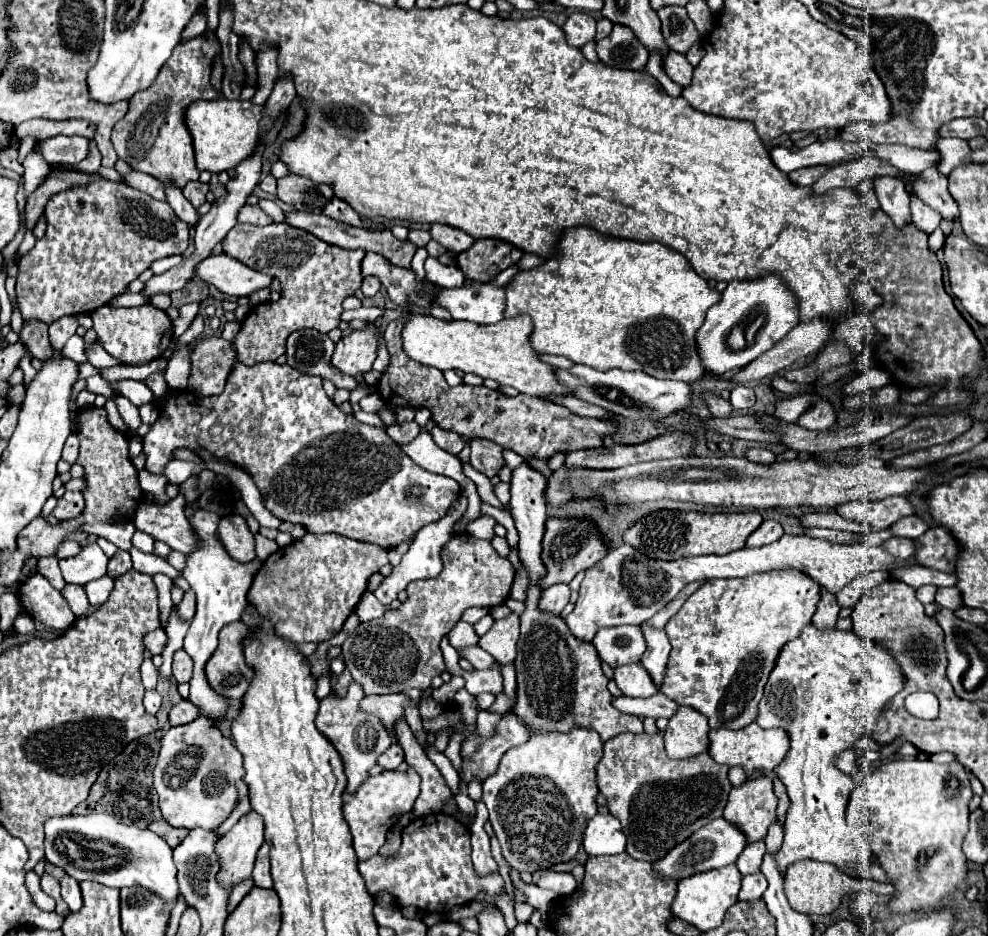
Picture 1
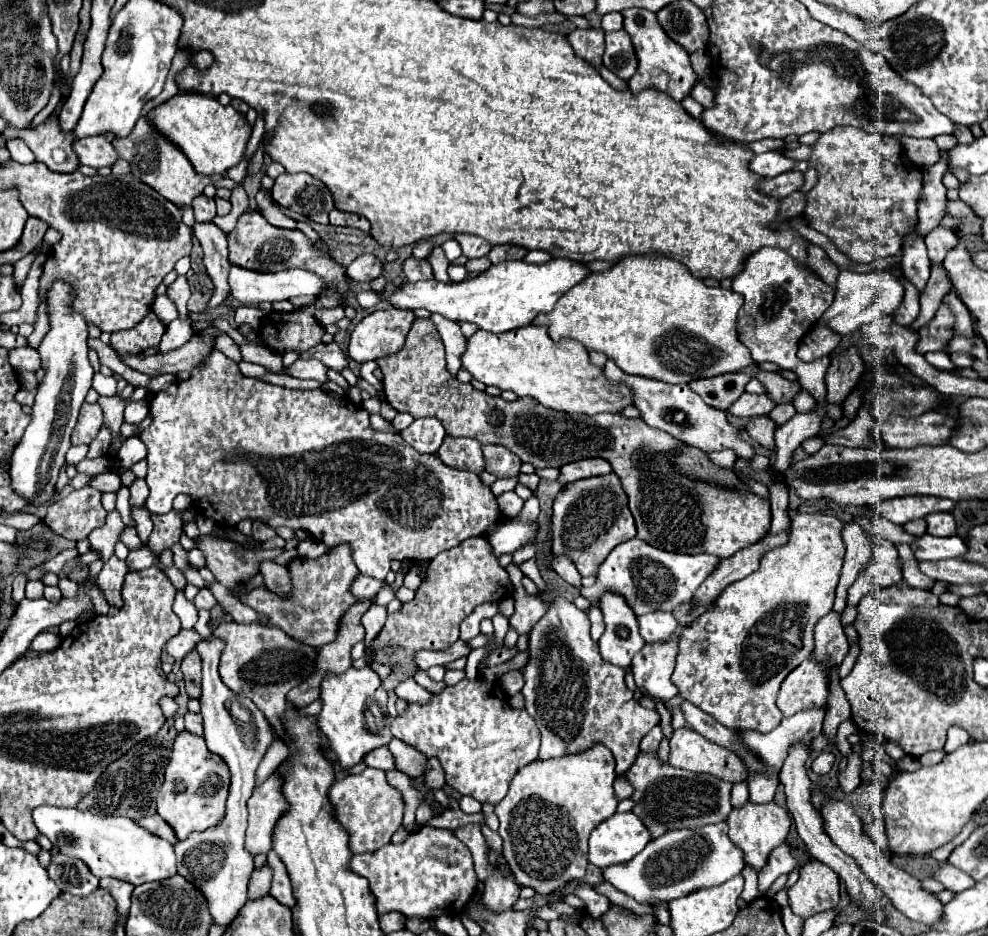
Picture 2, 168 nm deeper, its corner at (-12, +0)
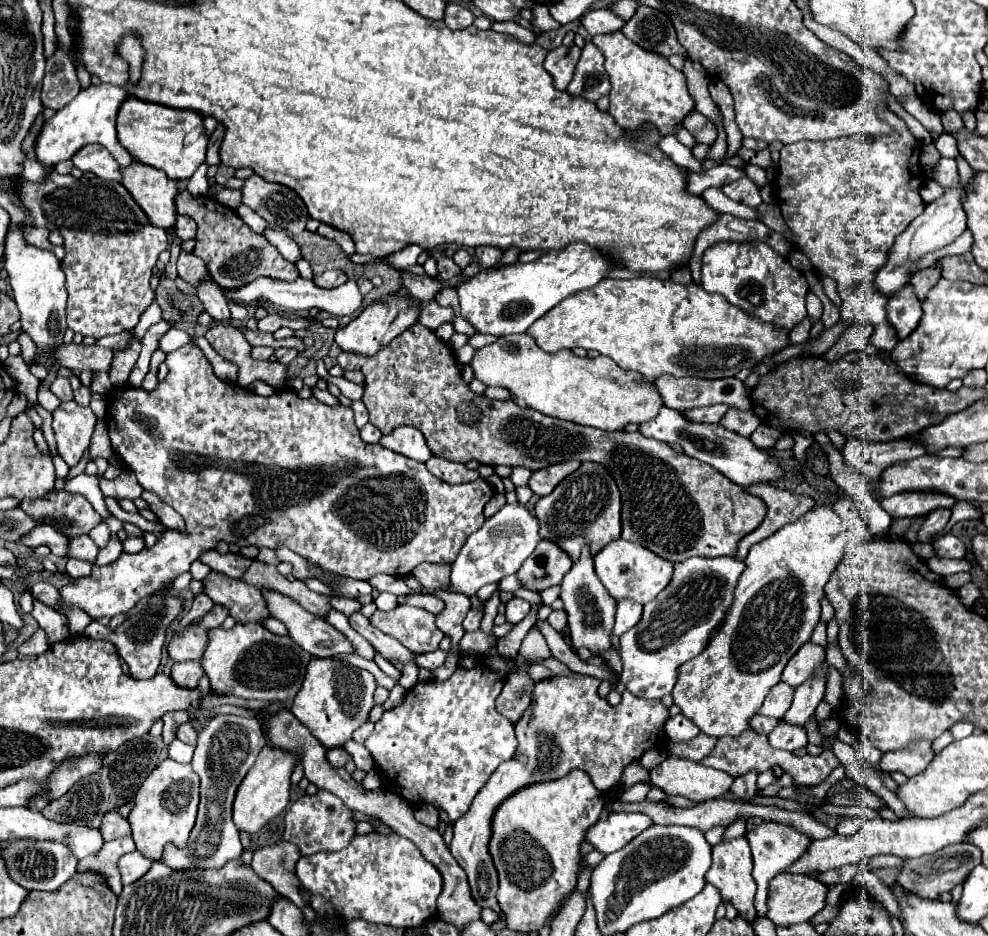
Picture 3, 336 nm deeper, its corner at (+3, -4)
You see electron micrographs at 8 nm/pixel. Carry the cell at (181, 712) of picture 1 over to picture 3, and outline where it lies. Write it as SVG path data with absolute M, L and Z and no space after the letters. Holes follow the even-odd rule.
M190 722L180 724L180 728L176 732L176 738L182 740L182 742L186 742L186 744L190 744L190 746L194 746L196 744L196 730L194 730L194 726Z

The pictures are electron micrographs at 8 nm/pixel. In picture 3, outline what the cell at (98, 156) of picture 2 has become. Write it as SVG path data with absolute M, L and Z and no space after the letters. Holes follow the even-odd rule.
M86 144L72 156L72 162L82 172L94 172L102 180L120 180L118 162L106 148L100 148L100 144Z

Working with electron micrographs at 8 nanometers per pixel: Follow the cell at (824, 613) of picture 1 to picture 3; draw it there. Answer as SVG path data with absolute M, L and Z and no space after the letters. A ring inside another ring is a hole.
M806 642L786 664L782 672L782 680L790 686L800 686L816 676L824 660L826 660L826 648L814 642Z

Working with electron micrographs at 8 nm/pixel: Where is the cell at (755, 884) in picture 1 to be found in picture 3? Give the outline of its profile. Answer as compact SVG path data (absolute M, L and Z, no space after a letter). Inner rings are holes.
M764 822L760 824L756 830L752 832L746 832L746 838L750 842L750 848L752 848L752 856L754 856L754 880L758 884L758 892L756 892L756 902L766 902L766 896L768 896L768 886L770 886L770 880L788 870L808 848L810 844L810 838L784 826L784 824L778 824L778 822Z

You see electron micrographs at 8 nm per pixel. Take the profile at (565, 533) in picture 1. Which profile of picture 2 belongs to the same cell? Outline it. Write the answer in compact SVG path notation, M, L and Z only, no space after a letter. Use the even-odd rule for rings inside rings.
M615 472L605 476L593 476L567 484L553 502L553 540L551 550L555 554L569 556L581 576L595 576L599 564L609 552L631 538L635 538L635 522L627 506L627 494L623 492L621 480Z

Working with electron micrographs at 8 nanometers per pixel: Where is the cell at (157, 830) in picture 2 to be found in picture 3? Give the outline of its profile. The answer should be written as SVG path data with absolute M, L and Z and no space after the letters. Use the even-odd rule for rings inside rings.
M108 812L104 818L102 818L102 836L104 840L114 840L114 838L124 838L124 836L132 836L132 830L130 830L130 824L124 816L116 814L116 812Z

